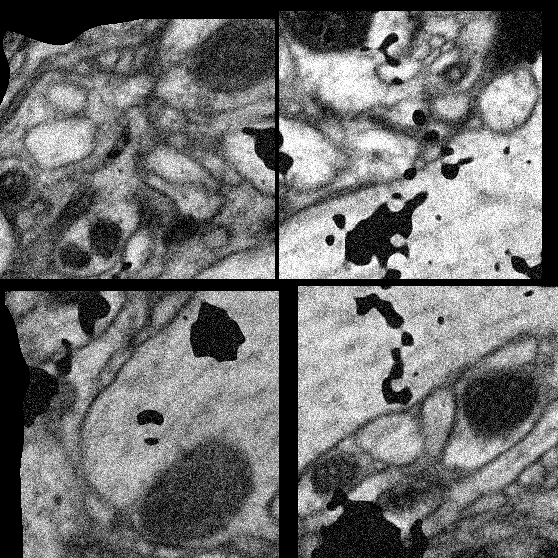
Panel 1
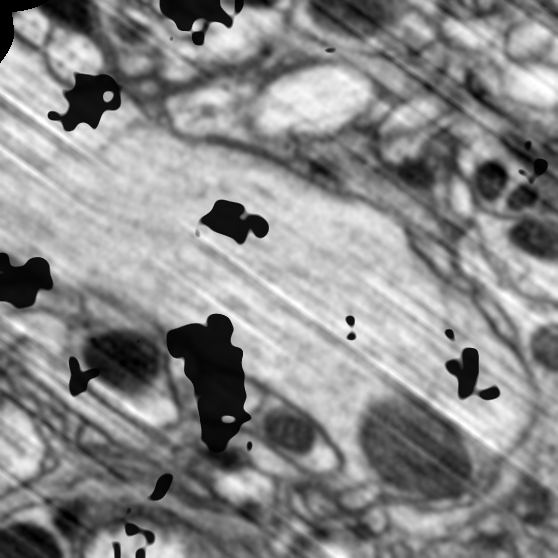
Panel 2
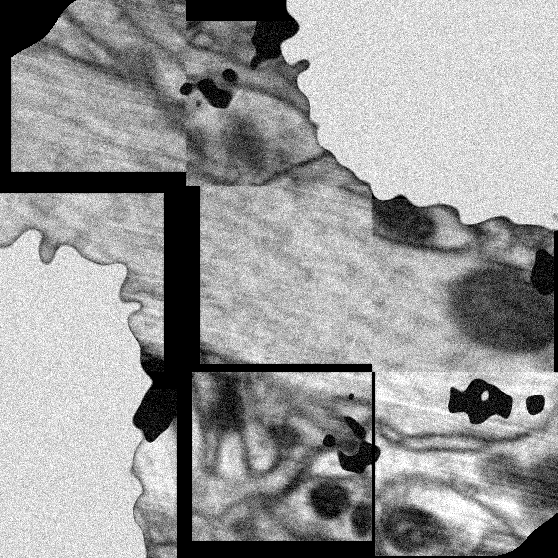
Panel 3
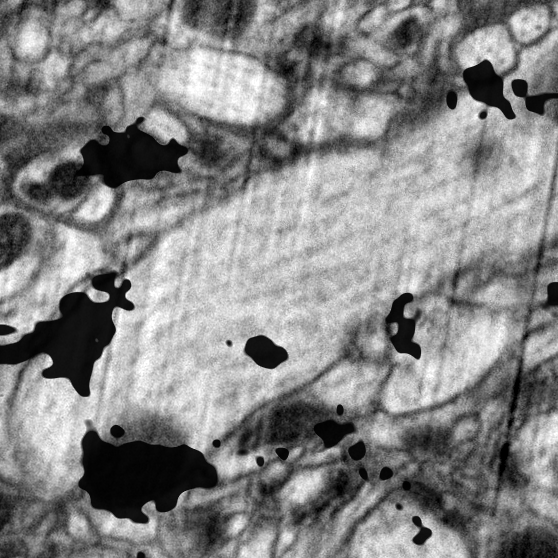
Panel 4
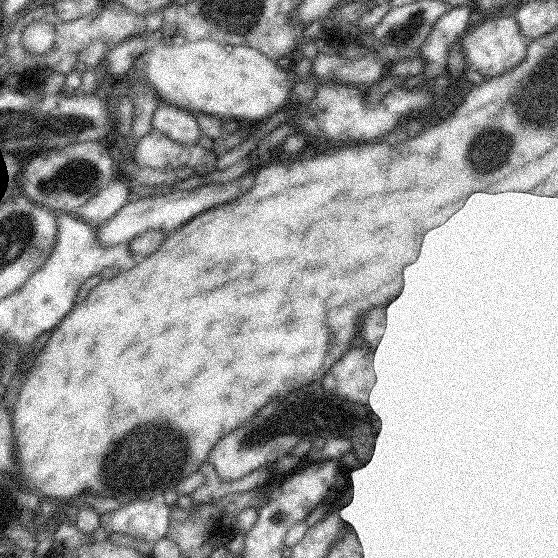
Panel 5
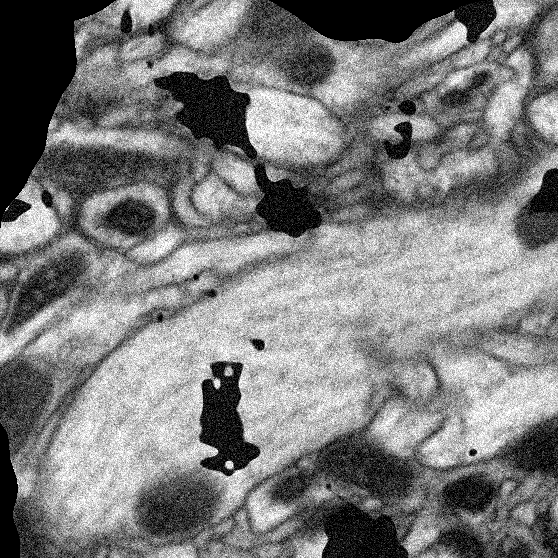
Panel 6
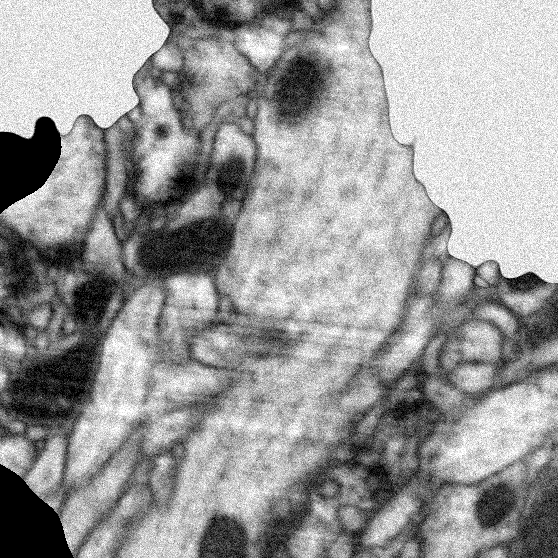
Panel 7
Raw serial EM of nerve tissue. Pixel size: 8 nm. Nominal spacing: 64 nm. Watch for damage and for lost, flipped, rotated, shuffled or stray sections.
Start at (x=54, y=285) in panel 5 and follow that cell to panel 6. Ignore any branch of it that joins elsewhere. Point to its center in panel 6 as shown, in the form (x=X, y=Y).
(x=87, y=333)

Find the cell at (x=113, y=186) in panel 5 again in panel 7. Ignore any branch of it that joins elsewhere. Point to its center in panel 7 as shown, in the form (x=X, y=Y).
(x=486, y=269)

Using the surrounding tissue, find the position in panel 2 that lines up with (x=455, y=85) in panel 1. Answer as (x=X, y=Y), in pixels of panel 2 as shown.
(x=126, y=41)

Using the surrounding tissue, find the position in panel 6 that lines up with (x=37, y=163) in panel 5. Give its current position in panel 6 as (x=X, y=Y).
(x=92, y=198)

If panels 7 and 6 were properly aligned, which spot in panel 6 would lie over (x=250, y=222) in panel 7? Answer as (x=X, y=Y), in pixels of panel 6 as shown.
(x=303, y=442)

